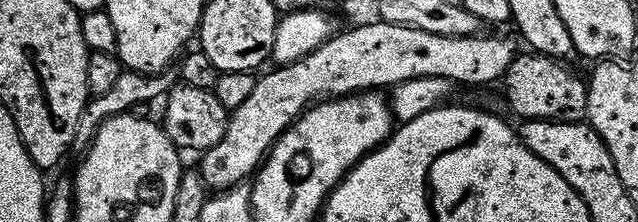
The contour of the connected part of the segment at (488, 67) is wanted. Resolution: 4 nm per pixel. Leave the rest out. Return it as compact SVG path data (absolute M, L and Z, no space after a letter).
M379 18L339 32L293 64L273 67L273 72L261 75L246 102L231 109L222 142L210 146L199 157L198 171L205 188L223 190L243 185L259 169L276 139L293 120L321 98L335 98L361 90L388 90L407 80L431 76L454 84L488 84L491 80L499 81L518 54L518 47L508 36L452 37Z

